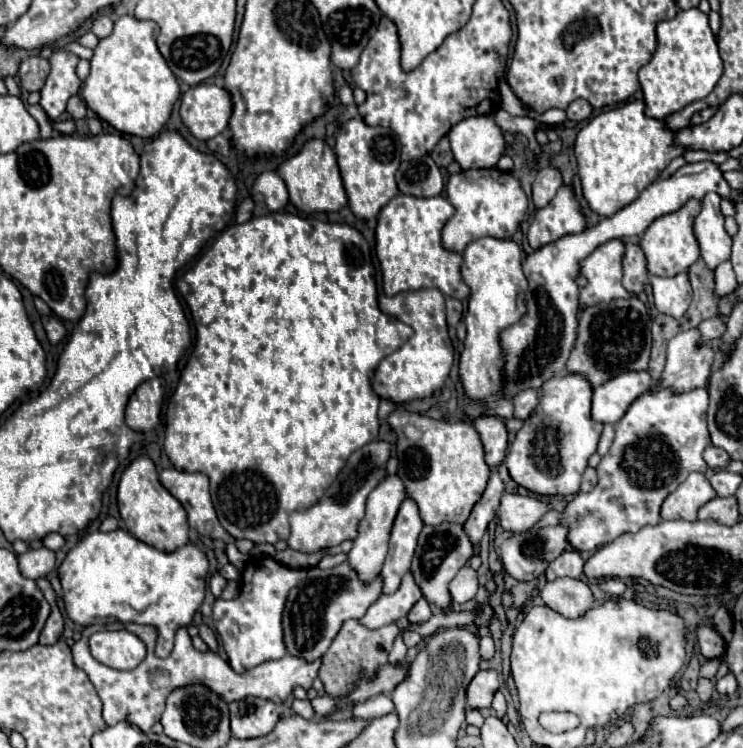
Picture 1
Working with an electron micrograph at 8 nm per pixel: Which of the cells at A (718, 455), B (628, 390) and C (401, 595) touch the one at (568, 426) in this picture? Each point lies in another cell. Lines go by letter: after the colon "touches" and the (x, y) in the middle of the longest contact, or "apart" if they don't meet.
A: apart
B: touches (590, 410)
C: apart

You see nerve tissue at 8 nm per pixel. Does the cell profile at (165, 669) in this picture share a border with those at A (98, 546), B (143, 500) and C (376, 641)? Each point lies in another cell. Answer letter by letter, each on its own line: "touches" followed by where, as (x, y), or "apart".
A: touches (143, 624)
B: apart
C: touches (318, 668)

